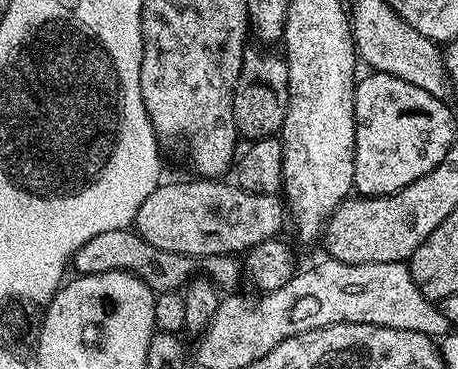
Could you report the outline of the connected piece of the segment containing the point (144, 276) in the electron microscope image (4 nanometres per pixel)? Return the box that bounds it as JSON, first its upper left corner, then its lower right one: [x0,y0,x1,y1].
[72,227,195,293]

